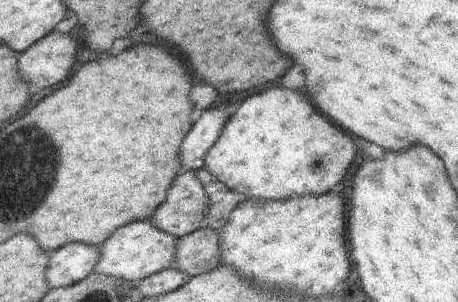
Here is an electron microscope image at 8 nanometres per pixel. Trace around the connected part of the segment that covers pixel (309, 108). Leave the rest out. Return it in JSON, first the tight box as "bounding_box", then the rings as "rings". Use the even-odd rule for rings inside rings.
{"bounding_box":[205,84,356,200],"rings":[[[278,84],[268,86],[240,103],[224,126],[222,138],[216,142],[214,148],[208,150],[205,168],[210,174],[214,174],[218,182],[234,192],[240,192],[246,199],[290,200],[296,196],[304,198],[328,194],[342,180],[346,168],[356,154],[352,140],[342,134],[342,130],[330,126],[326,116],[320,116],[320,110],[316,110],[316,106],[303,91]]]}

